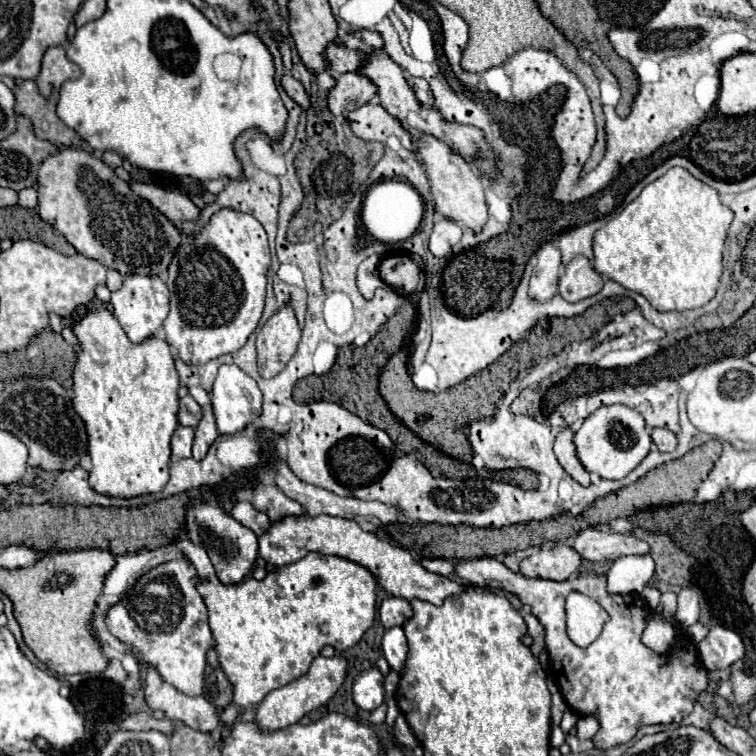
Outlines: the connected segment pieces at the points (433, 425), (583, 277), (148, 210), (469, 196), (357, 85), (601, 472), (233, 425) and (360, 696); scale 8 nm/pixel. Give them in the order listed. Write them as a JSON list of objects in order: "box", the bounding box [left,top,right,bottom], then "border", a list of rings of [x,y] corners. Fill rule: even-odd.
[{"box":[378,344,518,462],"border":[[[518,344],[508,352],[508,356],[502,356],[492,366],[488,366],[488,368],[476,372],[474,376],[466,378],[464,382],[440,392],[440,402],[438,402],[438,398],[432,392],[422,392],[422,390],[414,388],[414,384],[408,376],[408,370],[406,370],[408,354],[404,350],[400,350],[394,356],[390,356],[386,366],[382,368],[378,388],[380,388],[380,394],[386,400],[388,408],[392,410],[392,414],[404,426],[408,426],[418,438],[422,438],[424,442],[432,444],[434,448],[438,448],[440,452],[444,452],[456,460],[470,462],[472,460],[472,446],[464,434],[464,428],[472,420],[488,418],[494,414],[496,404],[500,402],[502,394],[508,390],[512,378],[516,376],[514,352],[518,352]],[[506,372],[508,372],[508,376],[506,376]]]},{"box":[558,256,604,302],"border":[[[576,256],[566,264],[564,274],[560,276],[558,292],[562,294],[564,300],[578,302],[598,294],[602,286],[604,286],[602,276],[594,270],[592,262],[586,256]]]},{"box":[38,148,180,280],"border":[[[62,148],[48,156],[38,170],[38,212],[42,220],[54,226],[82,256],[100,260],[104,266],[126,272],[146,272],[146,276],[160,276],[166,280],[166,268],[174,256],[174,246],[180,244],[176,226],[166,220],[146,200],[132,194],[128,184],[120,180],[110,166],[94,158],[82,148]]]},{"box":[412,132,488,232],"border":[[[420,132],[420,134],[414,134],[412,140],[416,146],[416,158],[424,166],[426,176],[430,180],[434,206],[438,208],[438,212],[450,220],[462,222],[474,232],[480,232],[488,216],[486,200],[484,200],[484,182],[480,174],[472,168],[472,164],[462,154],[454,152],[446,142],[438,140],[436,136]]]},{"box":[328,72,376,116],"border":[[[358,72],[340,74],[336,78],[334,88],[328,90],[328,110],[334,116],[342,112],[350,112],[370,102],[374,94],[376,94],[376,88],[374,84],[370,84],[370,80],[366,80],[366,76],[360,76]]]},{"box":[574,404,652,480],"border":[[[614,404],[614,406],[602,406],[594,414],[590,414],[580,426],[580,430],[574,434],[574,444],[576,444],[576,454],[586,470],[596,472],[602,478],[620,480],[648,456],[652,440],[638,412],[622,404]]]},{"box":[210,364,262,434],"border":[[[236,364],[220,366],[210,398],[212,398],[212,408],[220,434],[236,434],[260,414],[260,406],[262,406],[262,392],[258,390],[256,382],[246,372],[242,372]]]},{"box":[352,668,384,710],"border":[[[378,668],[362,672],[352,688],[352,696],[358,708],[362,710],[376,710],[384,702],[384,676]]]}]

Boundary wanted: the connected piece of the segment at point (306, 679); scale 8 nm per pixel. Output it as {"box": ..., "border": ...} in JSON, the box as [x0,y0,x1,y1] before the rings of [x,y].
{"box":[256,654,348,730],"border":[[[340,654],[332,656],[332,658],[324,658],[324,656],[316,656],[310,670],[300,676],[298,680],[272,690],[256,708],[256,724],[262,730],[278,730],[278,728],[286,728],[290,724],[296,724],[304,714],[324,706],[326,702],[330,702],[334,698],[334,694],[340,690],[340,686],[346,680],[346,670],[348,670],[348,660]]]}

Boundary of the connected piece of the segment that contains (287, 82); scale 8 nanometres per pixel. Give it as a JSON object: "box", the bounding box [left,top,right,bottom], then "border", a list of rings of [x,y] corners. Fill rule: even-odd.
{"box":[282,72,310,108],"border":[[[286,72],[286,74],[282,76],[282,88],[284,88],[284,92],[286,92],[294,102],[298,102],[302,108],[308,108],[308,106],[310,106],[308,94],[306,94],[304,86],[302,86],[290,72]]]}

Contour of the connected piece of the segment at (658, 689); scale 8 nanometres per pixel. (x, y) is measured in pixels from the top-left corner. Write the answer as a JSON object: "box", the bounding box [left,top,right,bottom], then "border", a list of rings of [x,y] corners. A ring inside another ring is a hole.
{"box":[454,556,708,750],"border":[[[482,556],[474,560],[456,560],[454,572],[466,584],[480,588],[500,588],[512,592],[522,604],[532,608],[532,614],[546,630],[546,648],[552,660],[552,672],[560,692],[568,700],[568,706],[578,714],[592,714],[600,720],[600,730],[592,738],[596,748],[606,750],[624,744],[634,738],[644,724],[680,724],[684,716],[692,712],[696,696],[708,686],[708,676],[702,664],[698,664],[696,648],[680,636],[672,650],[658,656],[646,648],[640,634],[646,624],[646,606],[640,596],[610,596],[606,592],[604,576],[576,576],[572,582],[552,582],[542,578],[526,578],[514,574],[500,560]],[[578,590],[596,600],[608,614],[602,634],[586,648],[570,644],[566,634],[566,596]]]}

